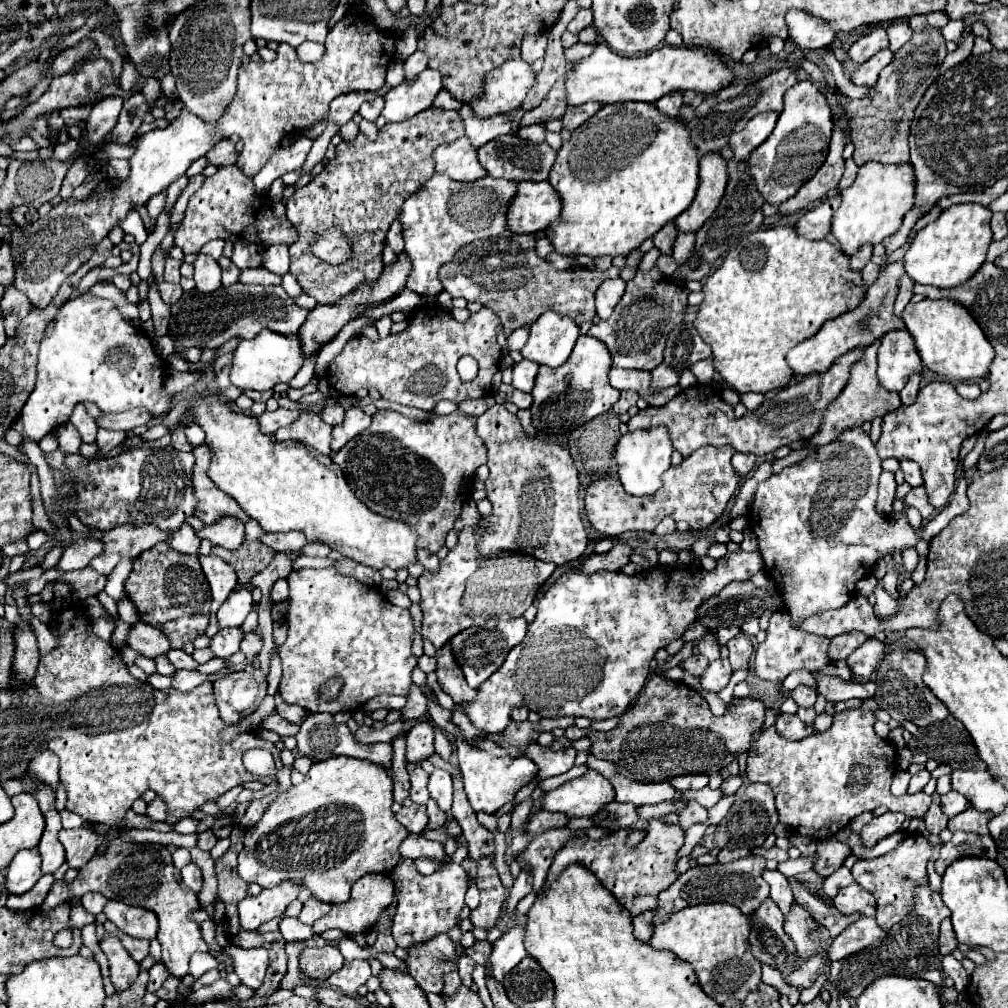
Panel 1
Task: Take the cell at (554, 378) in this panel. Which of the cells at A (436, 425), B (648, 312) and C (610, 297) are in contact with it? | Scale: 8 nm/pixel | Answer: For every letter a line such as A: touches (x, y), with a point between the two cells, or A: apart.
A: apart
B: touches (605, 345)
C: apart

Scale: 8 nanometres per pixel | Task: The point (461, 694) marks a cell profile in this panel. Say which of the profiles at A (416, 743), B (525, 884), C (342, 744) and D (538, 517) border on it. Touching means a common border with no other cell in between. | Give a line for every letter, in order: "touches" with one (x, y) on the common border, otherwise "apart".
A: apart
B: apart
C: apart
D: apart

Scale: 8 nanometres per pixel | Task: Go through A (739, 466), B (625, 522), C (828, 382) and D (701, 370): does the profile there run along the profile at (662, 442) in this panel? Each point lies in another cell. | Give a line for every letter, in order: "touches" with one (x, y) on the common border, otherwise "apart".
A: apart
B: touches (646, 495)
C: touches (655, 426)
D: apart

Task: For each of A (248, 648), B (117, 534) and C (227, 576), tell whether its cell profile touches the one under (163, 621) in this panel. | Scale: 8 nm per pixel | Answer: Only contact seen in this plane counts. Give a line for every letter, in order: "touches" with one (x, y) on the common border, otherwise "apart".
A: apart
B: touches (148, 549)
C: touches (210, 592)

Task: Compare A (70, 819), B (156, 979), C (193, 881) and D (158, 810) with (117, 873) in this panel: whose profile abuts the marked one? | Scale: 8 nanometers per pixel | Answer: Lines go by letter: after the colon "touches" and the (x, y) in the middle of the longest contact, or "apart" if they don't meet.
A: apart
B: touches (165, 967)
C: touches (184, 884)
D: apart

